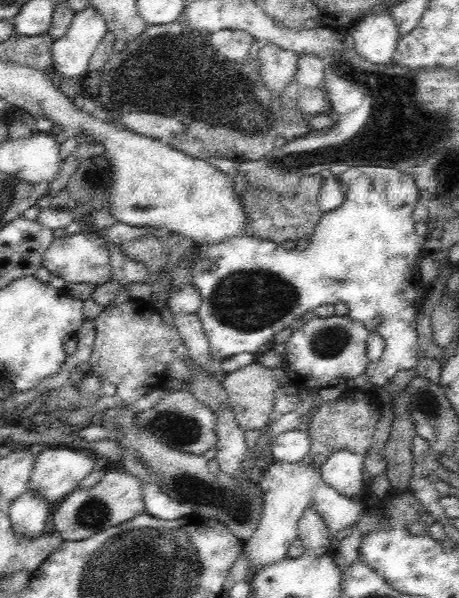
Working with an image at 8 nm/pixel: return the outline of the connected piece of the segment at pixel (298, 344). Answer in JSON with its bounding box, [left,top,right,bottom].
[282,316,386,389]

